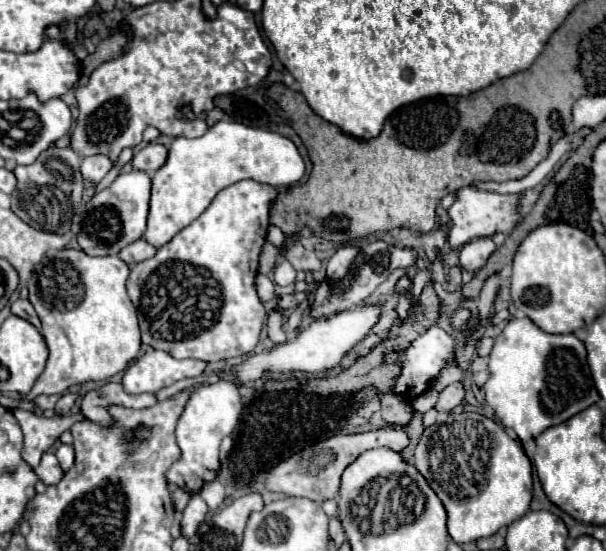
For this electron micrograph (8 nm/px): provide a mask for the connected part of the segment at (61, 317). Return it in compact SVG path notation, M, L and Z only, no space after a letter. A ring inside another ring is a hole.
M61 249L53 259L43 259L35 267L33 277L27 281L27 289L29 301L33 303L43 325L41 333L49 347L49 359L24 400L33 401L41 393L61 395L73 385L81 385L85 381L105 381L127 369L141 347L137 309L133 307L125 289L127 277L129 267L119 257L91 257L81 249Z

